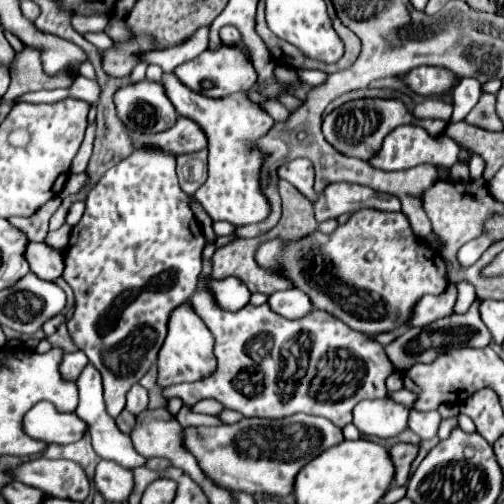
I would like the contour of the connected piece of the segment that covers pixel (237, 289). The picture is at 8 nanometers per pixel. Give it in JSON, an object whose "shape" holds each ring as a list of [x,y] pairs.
{"shape":[[[210,278],[208,286],[210,286],[214,300],[224,311],[236,312],[249,303],[250,292],[241,280],[236,280],[236,278],[212,280]]]}

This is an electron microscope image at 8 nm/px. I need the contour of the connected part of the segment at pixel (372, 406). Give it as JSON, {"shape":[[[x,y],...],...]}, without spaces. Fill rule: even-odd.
{"shape":[[[392,398],[364,400],[354,406],[354,426],[366,436],[392,438],[408,426],[408,408]]]}

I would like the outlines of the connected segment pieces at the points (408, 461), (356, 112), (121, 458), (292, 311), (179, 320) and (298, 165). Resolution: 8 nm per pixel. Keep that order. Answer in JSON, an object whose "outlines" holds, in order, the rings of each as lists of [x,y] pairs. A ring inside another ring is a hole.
{"outlines":[[[[400,442],[390,448],[390,456],[396,464],[396,478],[394,478],[392,486],[404,486],[410,476],[410,466],[412,466],[414,458],[418,456],[418,444]]],[[[354,100],[354,102],[348,102],[348,104],[336,108],[334,112],[330,112],[322,122],[322,132],[324,132],[324,138],[340,154],[360,158],[360,160],[370,160],[372,156],[376,156],[376,152],[380,152],[384,138],[394,128],[404,126],[404,124],[422,126],[432,136],[440,136],[446,130],[444,120],[430,120],[430,118],[428,120],[418,120],[398,100]]],[[[88,364],[82,374],[78,376],[76,380],[78,384],[78,390],[80,390],[80,404],[76,408],[76,414],[88,424],[88,432],[92,436],[92,446],[96,450],[96,454],[104,460],[116,460],[116,464],[128,468],[128,470],[136,470],[140,466],[146,466],[146,458],[140,456],[136,450],[134,450],[134,444],[132,444],[132,438],[124,432],[118,430],[118,426],[114,424],[114,418],[106,414],[106,406],[104,406],[104,396],[102,396],[102,376],[100,372]]],[[[296,288],[272,294],[268,298],[268,304],[276,314],[280,314],[288,320],[302,318],[304,314],[308,314],[312,310],[312,302],[308,300],[308,296],[304,296],[304,292],[300,292]]],[[[186,302],[180,308],[174,308],[168,320],[168,336],[158,354],[158,384],[166,388],[180,382],[196,382],[208,376],[216,368],[212,346],[214,336],[208,332],[204,322],[194,314],[192,304]]],[[[306,158],[292,160],[286,166],[282,166],[278,174],[280,174],[280,178],[294,184],[304,196],[310,196],[312,204],[318,200],[318,194],[314,190],[314,168],[312,168],[310,160],[306,160]]]]}

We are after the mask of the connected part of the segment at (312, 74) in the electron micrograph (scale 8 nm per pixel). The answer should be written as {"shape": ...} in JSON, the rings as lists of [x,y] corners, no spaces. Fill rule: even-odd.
{"shape":[[[298,70],[298,74],[302,76],[300,80],[304,80],[308,86],[320,86],[328,76],[326,74],[322,74],[320,70]]]}

